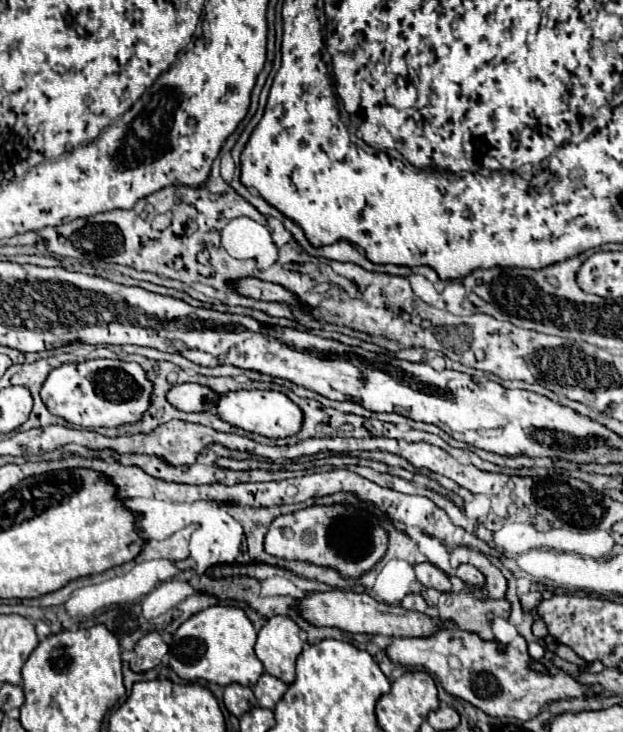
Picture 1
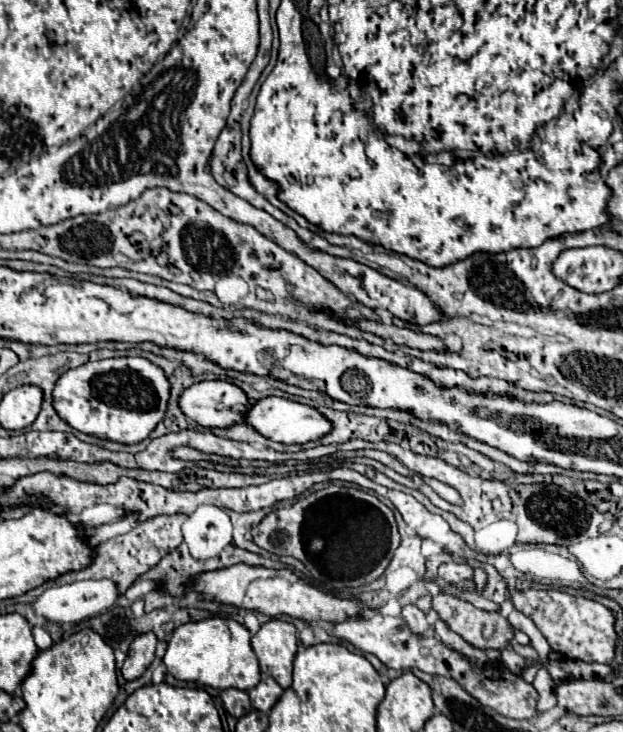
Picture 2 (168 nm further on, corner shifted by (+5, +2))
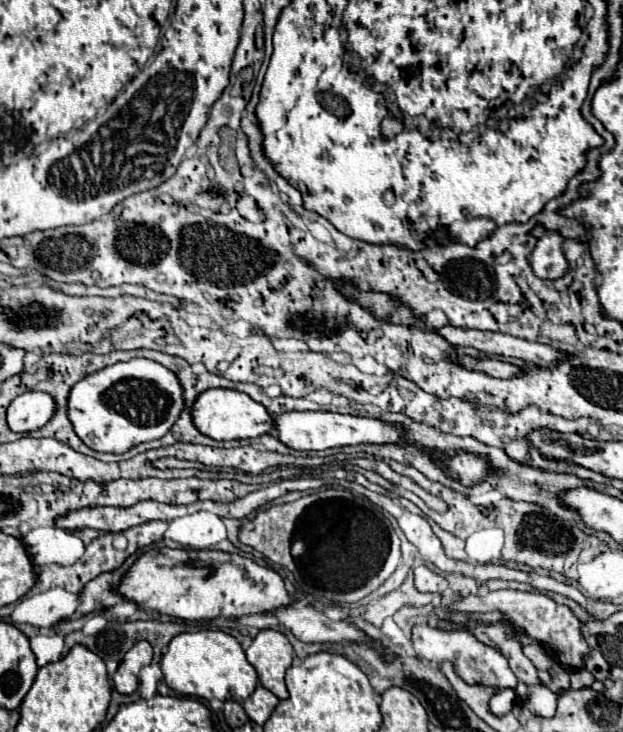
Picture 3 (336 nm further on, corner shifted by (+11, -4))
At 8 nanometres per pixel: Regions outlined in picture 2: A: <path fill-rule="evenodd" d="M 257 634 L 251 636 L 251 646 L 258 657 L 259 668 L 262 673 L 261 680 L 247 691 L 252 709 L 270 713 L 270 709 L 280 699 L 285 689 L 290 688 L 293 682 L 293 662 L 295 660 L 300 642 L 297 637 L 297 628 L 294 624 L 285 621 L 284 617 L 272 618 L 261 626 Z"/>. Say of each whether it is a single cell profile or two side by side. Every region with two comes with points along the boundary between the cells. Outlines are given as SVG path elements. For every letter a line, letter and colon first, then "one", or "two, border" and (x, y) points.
A: two, border (262, 674), (269, 675), (284, 689)

